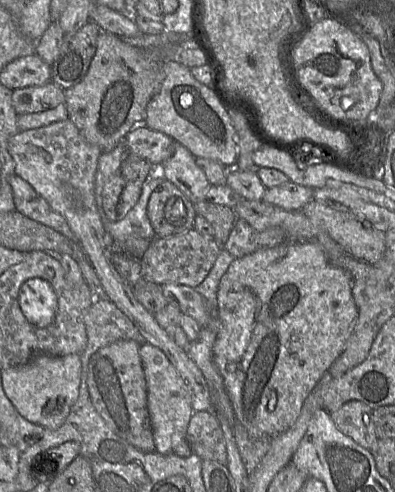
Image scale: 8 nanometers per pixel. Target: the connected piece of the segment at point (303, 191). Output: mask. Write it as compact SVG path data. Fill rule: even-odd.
M290 181L266 188L263 202L270 203L286 211L300 211L306 204L314 200L313 189L297 185Z

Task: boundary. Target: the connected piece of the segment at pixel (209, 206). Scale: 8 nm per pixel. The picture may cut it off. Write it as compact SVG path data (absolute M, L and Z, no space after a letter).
M206 200L195 203L194 208L198 215L203 216L212 225L213 237L222 248L227 242L237 218L234 209Z

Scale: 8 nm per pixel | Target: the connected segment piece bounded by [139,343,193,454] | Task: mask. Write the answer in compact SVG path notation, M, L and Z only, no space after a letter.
M145 343L141 346L139 354L147 383L147 404L156 451L160 454L171 454L176 441L186 438L193 409L182 381L165 353L159 348Z

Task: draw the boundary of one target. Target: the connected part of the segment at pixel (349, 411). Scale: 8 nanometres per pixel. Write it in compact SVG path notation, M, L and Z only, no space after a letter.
M348 401L330 413L336 427L354 442L370 450L377 441L373 409L361 401Z

